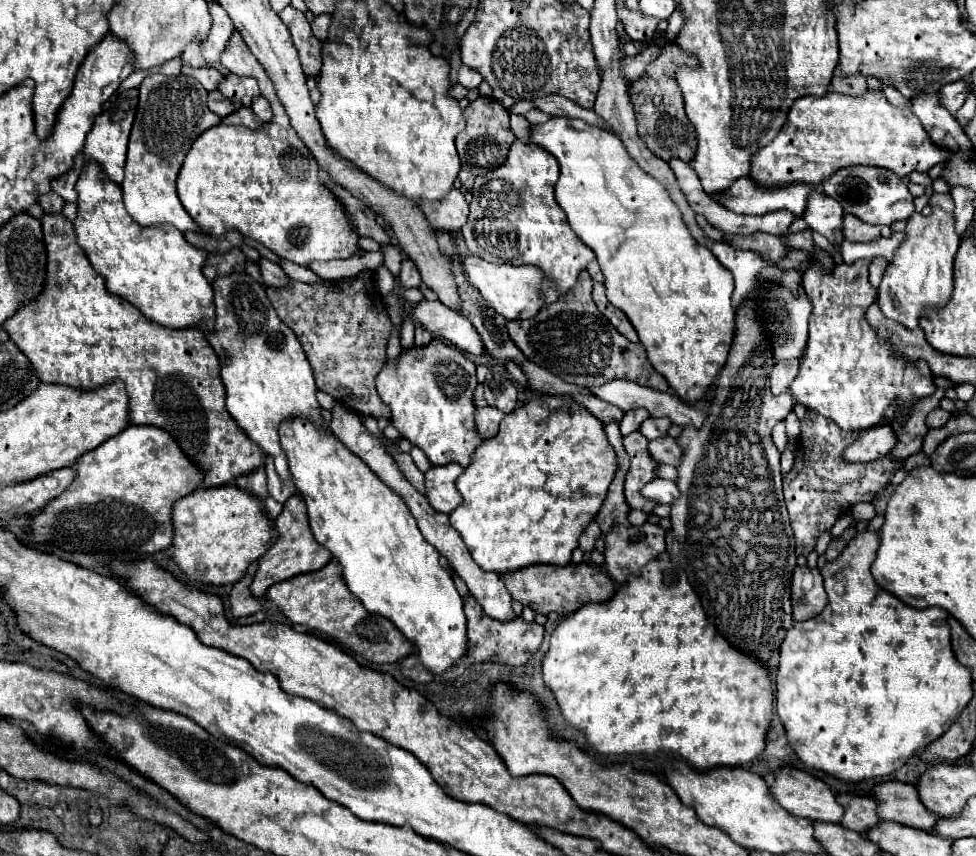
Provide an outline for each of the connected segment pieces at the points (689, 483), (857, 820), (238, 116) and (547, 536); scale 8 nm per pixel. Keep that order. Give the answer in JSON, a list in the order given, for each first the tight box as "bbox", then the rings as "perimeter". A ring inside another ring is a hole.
[{"bbox":[666,301,796,663],"perimeter":[[[746,301],[736,317],[736,337],[728,361],[720,371],[716,401],[710,407],[710,415],[700,429],[684,427],[682,435],[678,437],[678,445],[684,449],[684,457],[678,467],[680,499],[672,503],[672,531],[666,535],[670,559],[674,559],[686,571],[688,581],[698,593],[710,623],[716,625],[716,629],[736,649],[746,655],[754,655],[764,663],[770,661],[774,649],[780,649],[788,629],[794,623],[790,581],[792,569],[796,567],[792,527],[782,499],[780,451],[772,443],[772,427],[792,411],[792,397],[774,397],[770,389],[764,389],[764,397],[760,397],[764,405],[760,405],[760,421],[756,421],[756,385],[768,385],[768,377],[774,367],[774,357],[768,349],[770,345],[762,335],[760,323],[756,321],[754,303]],[[756,437],[764,437],[764,441],[760,441],[760,457],[764,457],[764,465],[760,465],[760,469],[756,469]]]},{"bbox":[838,793,880,833],"perimeter":[[[842,793],[838,795],[838,803],[844,807],[844,817],[840,819],[840,825],[844,829],[864,833],[880,823],[880,819],[876,817],[876,801],[872,797]]]},{"bbox":[222,107,264,129],"perimeter":[[[242,107],[242,109],[238,109],[236,113],[232,113],[232,115],[228,115],[226,119],[222,119],[224,123],[238,123],[238,125],[246,125],[246,127],[250,127],[250,129],[258,129],[260,125],[264,125],[252,111],[250,111],[250,107]]]},{"bbox":[450,397,618,573],"perimeter":[[[536,397],[532,401],[528,401],[526,405],[514,409],[512,413],[508,413],[502,423],[500,423],[500,431],[482,441],[480,447],[476,449],[474,453],[474,459],[472,463],[464,469],[464,473],[458,477],[456,481],[456,487],[458,491],[462,493],[464,497],[464,503],[450,513],[450,525],[460,533],[462,541],[466,543],[472,559],[486,571],[496,571],[496,573],[504,573],[504,571],[514,571],[514,569],[520,569],[520,567],[526,567],[526,565],[534,565],[534,563],[552,563],[552,565],[566,565],[570,563],[570,557],[572,557],[572,551],[578,547],[578,537],[582,533],[582,529],[594,521],[600,505],[604,503],[604,497],[606,497],[606,491],[608,491],[608,485],[616,473],[616,467],[618,467],[618,461],[616,461],[616,453],[612,449],[612,445],[608,443],[606,439],[606,431],[604,431],[604,423],[600,419],[596,419],[584,405],[576,403],[572,397]]]}]

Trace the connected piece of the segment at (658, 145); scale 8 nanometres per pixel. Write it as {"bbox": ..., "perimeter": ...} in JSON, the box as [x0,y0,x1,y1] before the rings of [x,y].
{"bbox":[628,43,698,163],"perimeter":[[[668,43],[662,51],[662,55],[652,61],[652,65],[646,69],[644,77],[630,83],[628,95],[636,111],[636,123],[638,123],[638,135],[646,143],[646,147],[660,159],[670,161],[674,157],[680,157],[684,163],[692,163],[694,151],[696,151],[696,129],[688,121],[684,111],[684,101],[680,87],[676,83],[676,69],[678,67],[698,67],[698,59],[686,51],[682,51],[676,43]]]}

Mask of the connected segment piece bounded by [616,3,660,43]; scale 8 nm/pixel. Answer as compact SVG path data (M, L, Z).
M618 3L616 9L618 9L618 19L622 21L628 39L632 39L636 43L648 43L656 35L660 19L646 17L640 11L630 11L622 3Z

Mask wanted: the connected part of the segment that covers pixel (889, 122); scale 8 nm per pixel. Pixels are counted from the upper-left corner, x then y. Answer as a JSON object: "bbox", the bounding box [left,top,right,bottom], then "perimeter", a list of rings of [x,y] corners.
{"bbox":[750,93,948,187],"perimeter":[[[826,93],[824,97],[804,97],[792,105],[788,123],[776,139],[752,155],[750,161],[750,177],[756,185],[766,187],[782,187],[792,183],[804,183],[804,185],[820,185],[830,175],[834,175],[838,169],[852,167],[852,165],[870,165],[870,167],[882,167],[898,177],[908,177],[912,171],[926,173],[938,163],[944,163],[948,159],[948,153],[940,153],[932,141],[928,141],[928,133],[924,133],[924,127],[916,119],[916,115],[908,109],[896,109],[892,107],[882,93],[866,93],[862,97],[850,97],[840,93]]]}

